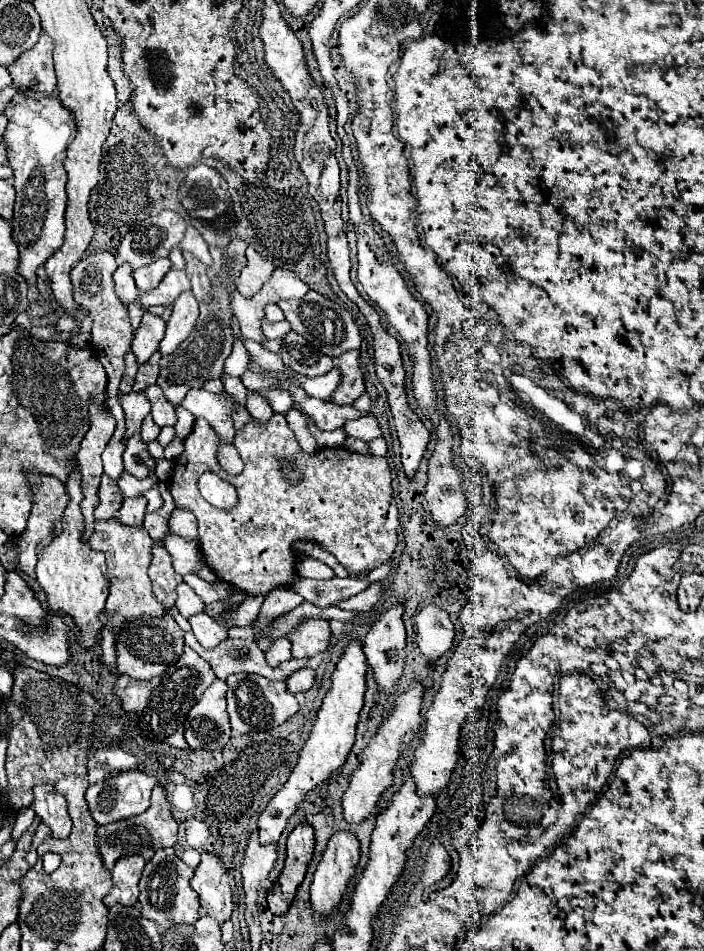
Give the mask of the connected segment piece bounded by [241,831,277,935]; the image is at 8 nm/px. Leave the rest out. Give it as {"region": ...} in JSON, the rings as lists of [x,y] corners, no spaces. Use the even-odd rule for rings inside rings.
{"region":[[[257,831],[251,833],[245,855],[241,861],[241,879],[243,879],[243,891],[245,891],[245,921],[251,931],[251,935],[259,935],[261,925],[259,925],[259,909],[257,909],[257,889],[259,883],[269,875],[277,859],[277,845],[259,843]]]}

